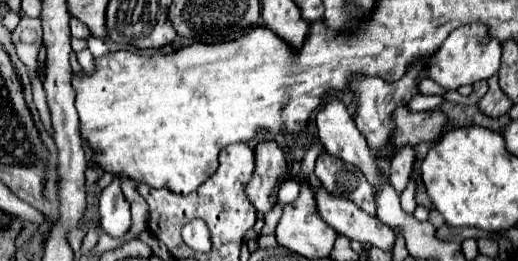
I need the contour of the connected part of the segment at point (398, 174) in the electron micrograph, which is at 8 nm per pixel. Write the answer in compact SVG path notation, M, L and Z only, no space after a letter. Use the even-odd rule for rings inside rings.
M402 147L396 151L396 157L390 163L390 183L396 189L396 193L402 193L406 185L410 183L410 171L414 163L414 149L412 147Z

